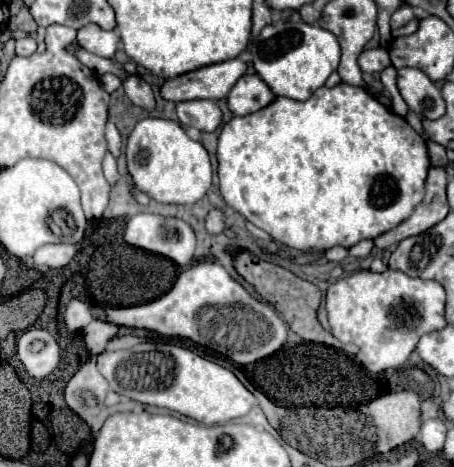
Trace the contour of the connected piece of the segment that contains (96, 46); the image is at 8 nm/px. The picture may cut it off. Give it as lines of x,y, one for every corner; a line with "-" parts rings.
87,24
77,30
77,44
97,56
113,58
119,44
119,36
115,34
115,30
103,30
97,24

